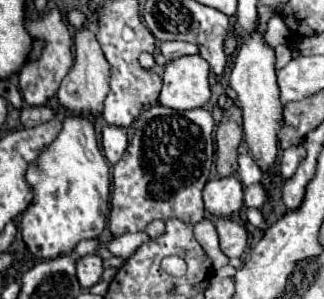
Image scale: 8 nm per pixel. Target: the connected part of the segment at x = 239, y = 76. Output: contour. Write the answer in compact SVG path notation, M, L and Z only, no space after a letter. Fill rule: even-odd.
M254 33L240 45L234 65L232 65L230 87L238 93L238 105L242 109L242 117L244 117L244 137L246 137L248 149L250 149L252 157L258 161L258 165L262 167L262 171L270 171L276 161L276 153L278 153L276 133L282 125L280 123L282 105L278 101L274 51L262 43L260 33Z

